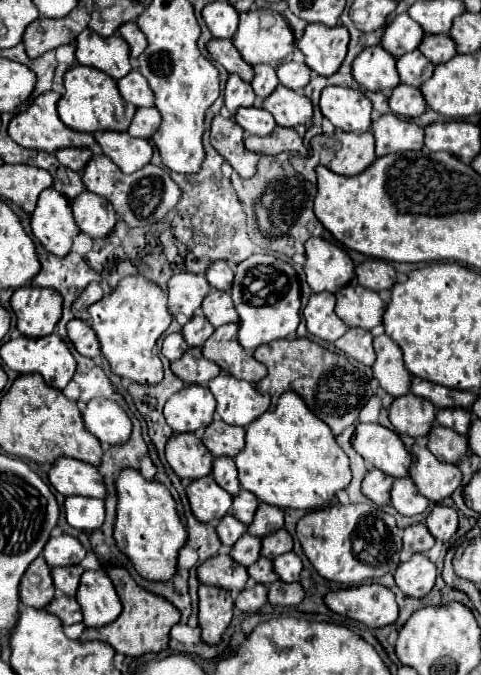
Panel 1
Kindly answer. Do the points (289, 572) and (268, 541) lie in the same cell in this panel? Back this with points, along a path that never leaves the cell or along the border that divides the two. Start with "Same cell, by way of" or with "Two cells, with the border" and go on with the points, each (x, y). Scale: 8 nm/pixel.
Two cells, with the border (273, 561), (275, 558), (277, 558), (277, 556), (281, 556), (281, 554), (286, 554), (287, 552), (293, 550)

